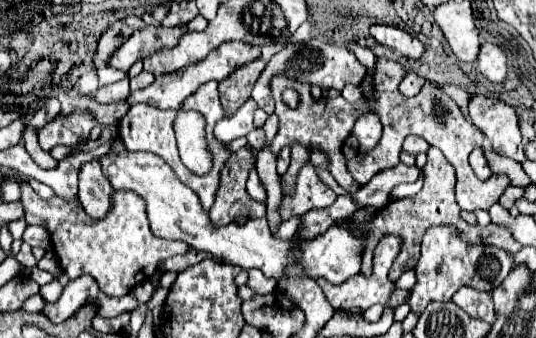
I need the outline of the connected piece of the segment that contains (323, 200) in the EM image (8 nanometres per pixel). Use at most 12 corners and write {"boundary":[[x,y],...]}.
{"boundary":[[313,167],[297,173],[295,191],[283,193],[281,221],[333,205],[336,193]]}

